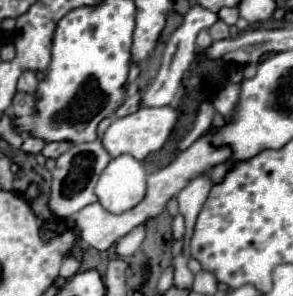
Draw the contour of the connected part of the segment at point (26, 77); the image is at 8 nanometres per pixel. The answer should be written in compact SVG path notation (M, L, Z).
M22 71L20 79L18 79L18 91L24 91L24 93L32 93L32 89L36 89L36 73L34 71Z

